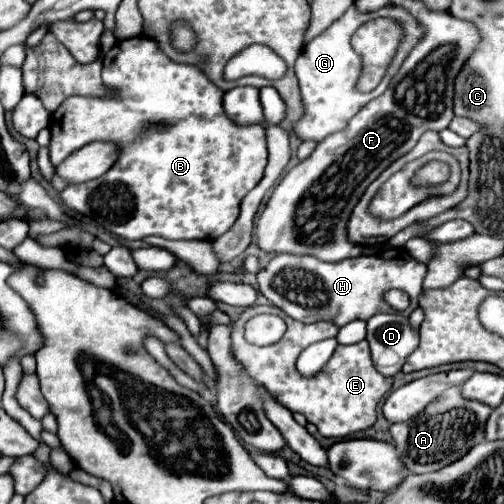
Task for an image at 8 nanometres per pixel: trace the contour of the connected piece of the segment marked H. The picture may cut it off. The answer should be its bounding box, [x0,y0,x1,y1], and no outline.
[257,248,427,326]

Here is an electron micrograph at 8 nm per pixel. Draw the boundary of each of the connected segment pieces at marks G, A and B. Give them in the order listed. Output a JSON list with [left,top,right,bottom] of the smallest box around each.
[[293,6,423,142],[389,386,491,474],[51,36,267,240]]

